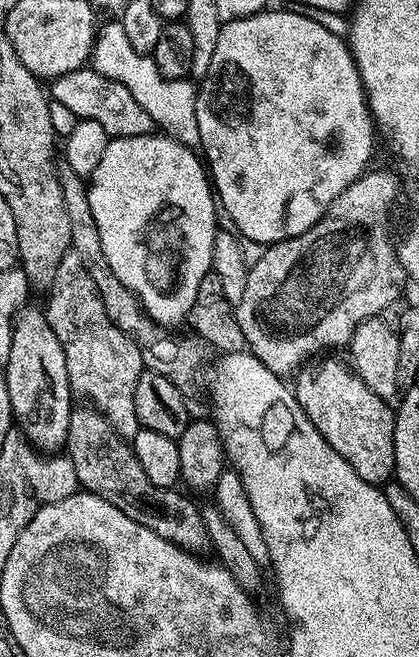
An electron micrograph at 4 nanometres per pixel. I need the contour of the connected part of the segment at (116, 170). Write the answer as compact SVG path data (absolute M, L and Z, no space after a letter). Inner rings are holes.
M167 134L118 136L109 139L106 154L102 154L102 162L98 162L98 170L92 172L87 185L90 214L94 214L102 250L110 270L114 270L114 278L119 278L122 286L130 286L150 318L169 326L176 326L179 320L181 323L196 305L202 278L213 271L218 200L205 161Z

